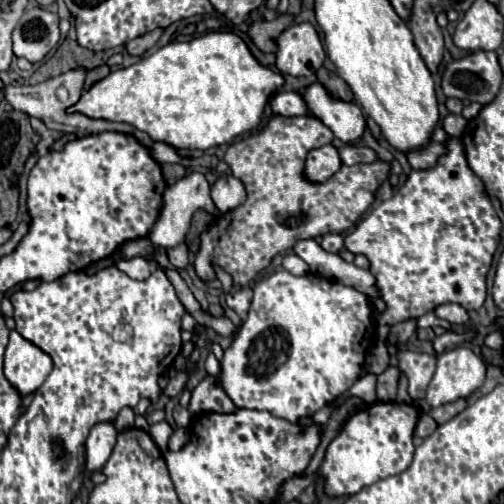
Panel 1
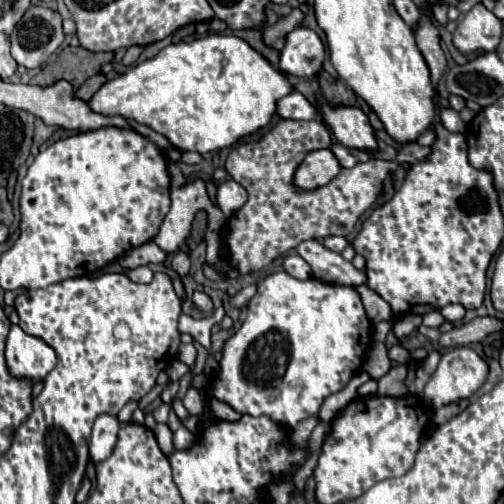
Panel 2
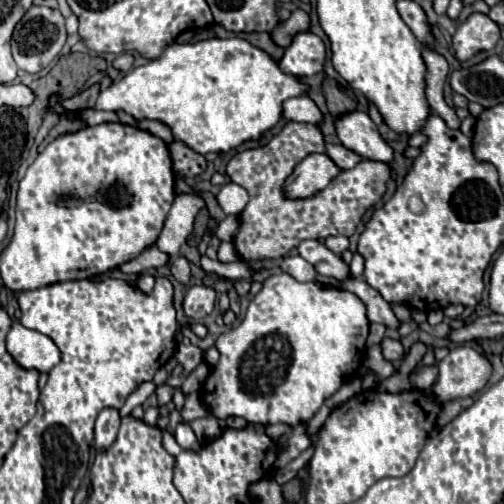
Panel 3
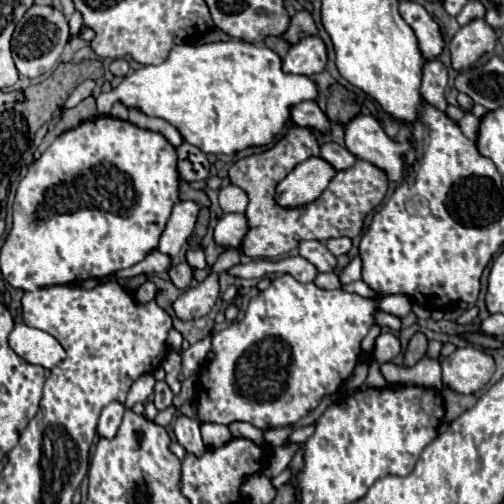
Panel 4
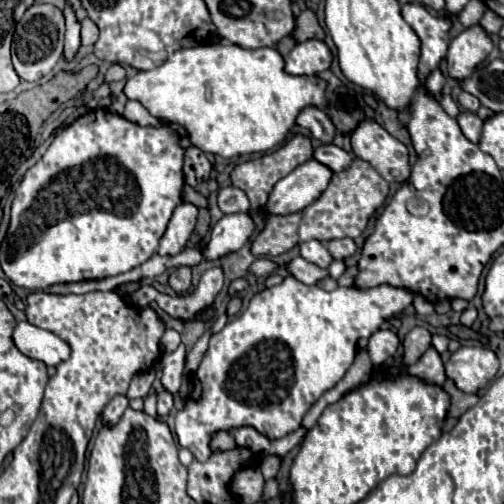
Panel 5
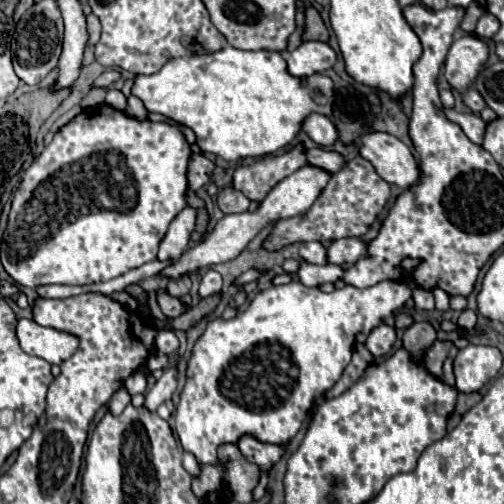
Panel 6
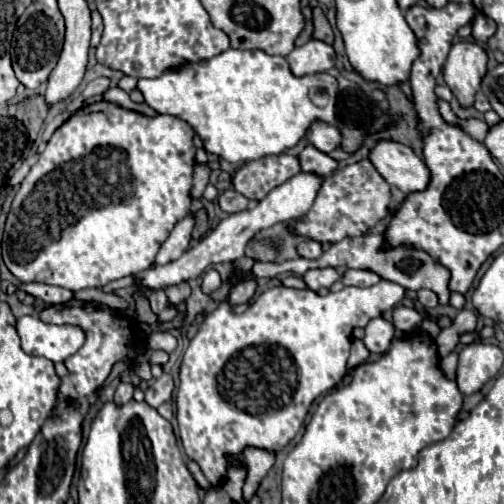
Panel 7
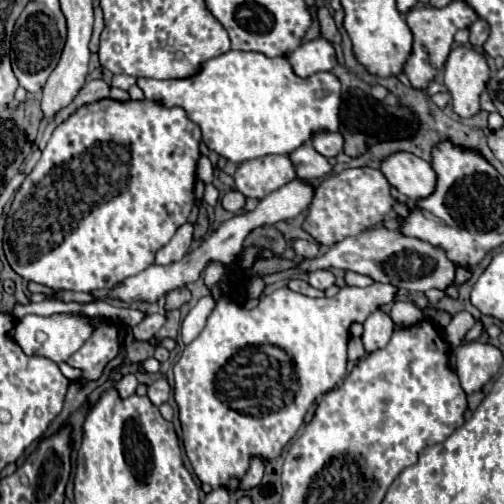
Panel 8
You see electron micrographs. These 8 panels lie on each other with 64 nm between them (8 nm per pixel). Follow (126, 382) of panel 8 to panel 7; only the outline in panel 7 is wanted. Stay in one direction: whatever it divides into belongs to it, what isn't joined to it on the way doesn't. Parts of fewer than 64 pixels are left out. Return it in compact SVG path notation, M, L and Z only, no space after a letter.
M120 384L120 386L116 388L116 394L114 394L114 404L116 404L116 406L124 406L126 402L132 400L132 394L134 394L132 384Z

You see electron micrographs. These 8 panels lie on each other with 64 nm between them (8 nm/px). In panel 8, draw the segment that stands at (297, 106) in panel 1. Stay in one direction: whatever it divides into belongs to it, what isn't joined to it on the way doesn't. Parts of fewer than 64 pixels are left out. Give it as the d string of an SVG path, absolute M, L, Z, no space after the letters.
M322 130L322 132L316 132L312 136L312 146L326 158L332 158L338 152L342 152L342 144L344 144L344 140L342 140L340 132L326 132L326 130Z

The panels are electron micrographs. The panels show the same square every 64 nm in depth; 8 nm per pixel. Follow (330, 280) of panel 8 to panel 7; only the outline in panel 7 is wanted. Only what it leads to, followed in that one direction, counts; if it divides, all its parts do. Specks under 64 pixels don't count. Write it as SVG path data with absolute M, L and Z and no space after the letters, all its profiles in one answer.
M314 268L302 276L306 286L312 290L318 290L322 286L332 286L338 278L340 278L340 274L334 268Z

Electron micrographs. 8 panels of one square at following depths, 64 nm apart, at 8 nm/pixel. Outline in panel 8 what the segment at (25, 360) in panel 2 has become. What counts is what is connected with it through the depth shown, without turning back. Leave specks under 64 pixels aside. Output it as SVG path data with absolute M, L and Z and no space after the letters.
M26 314L14 326L14 338L28 356L46 356L54 362L66 362L92 334L92 326L86 316L80 314L54 314L54 316L34 316Z

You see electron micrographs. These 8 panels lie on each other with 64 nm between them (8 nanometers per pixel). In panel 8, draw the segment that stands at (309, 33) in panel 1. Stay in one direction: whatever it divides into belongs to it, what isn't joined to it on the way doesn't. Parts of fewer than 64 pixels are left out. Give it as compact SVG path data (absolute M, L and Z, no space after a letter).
M316 38L298 46L288 56L288 62L300 78L308 78L316 72L332 70L336 66L336 52L328 40Z

